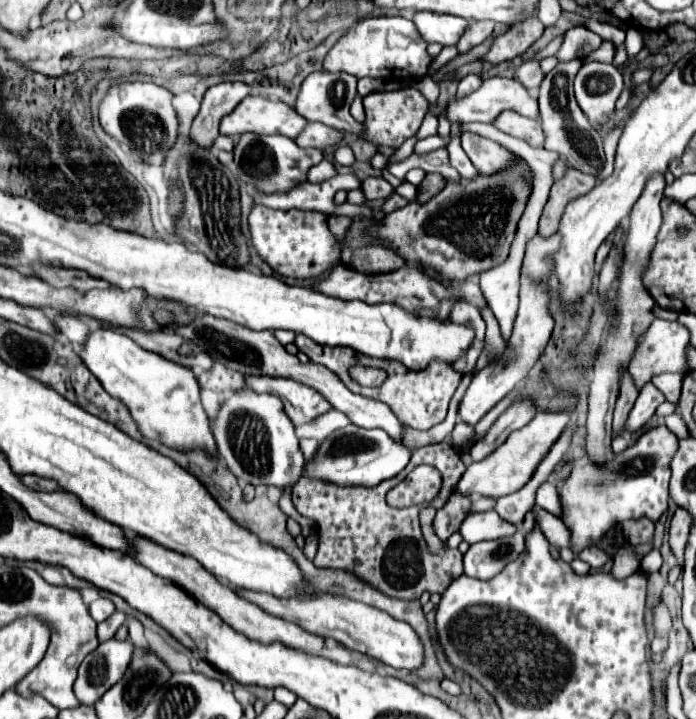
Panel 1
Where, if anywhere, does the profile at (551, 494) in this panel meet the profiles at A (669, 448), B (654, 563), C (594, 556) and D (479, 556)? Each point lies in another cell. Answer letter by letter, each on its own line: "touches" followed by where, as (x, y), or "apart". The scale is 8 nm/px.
A: touches (561, 501)
B: apart
C: apart
D: apart

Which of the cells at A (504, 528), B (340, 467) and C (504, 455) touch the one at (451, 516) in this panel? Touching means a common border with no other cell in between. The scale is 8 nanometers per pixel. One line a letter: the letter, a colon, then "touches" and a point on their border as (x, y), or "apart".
A: touches (463, 519)
B: apart
C: touches (464, 494)

